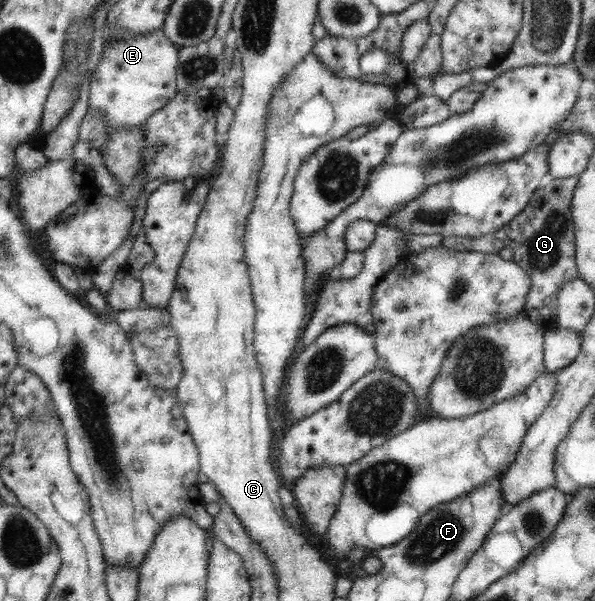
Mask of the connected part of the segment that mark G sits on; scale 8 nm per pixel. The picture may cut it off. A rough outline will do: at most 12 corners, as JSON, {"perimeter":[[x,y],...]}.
{"perimeter":[[579,176],[536,188],[482,237],[456,251],[512,249],[531,283],[524,313],[545,331],[562,284],[578,276],[571,201]]}

